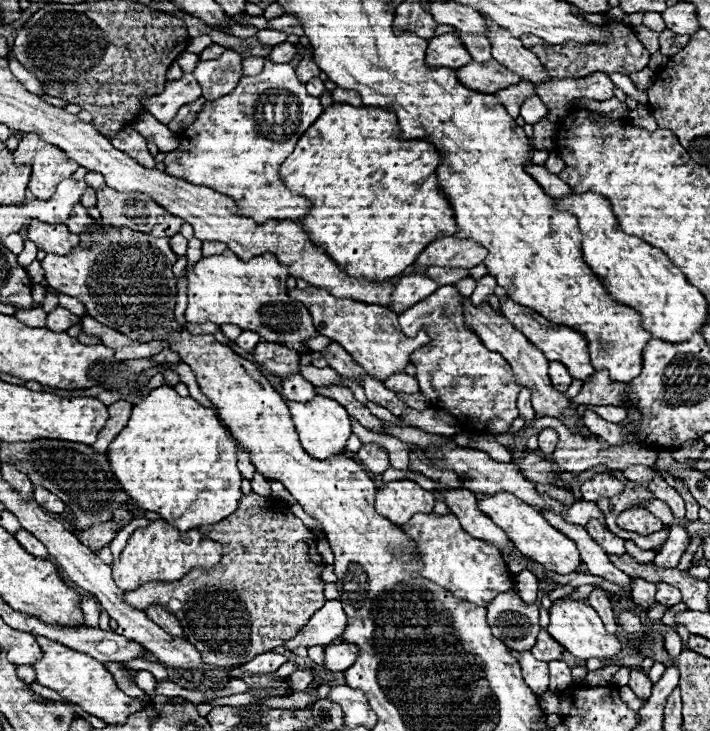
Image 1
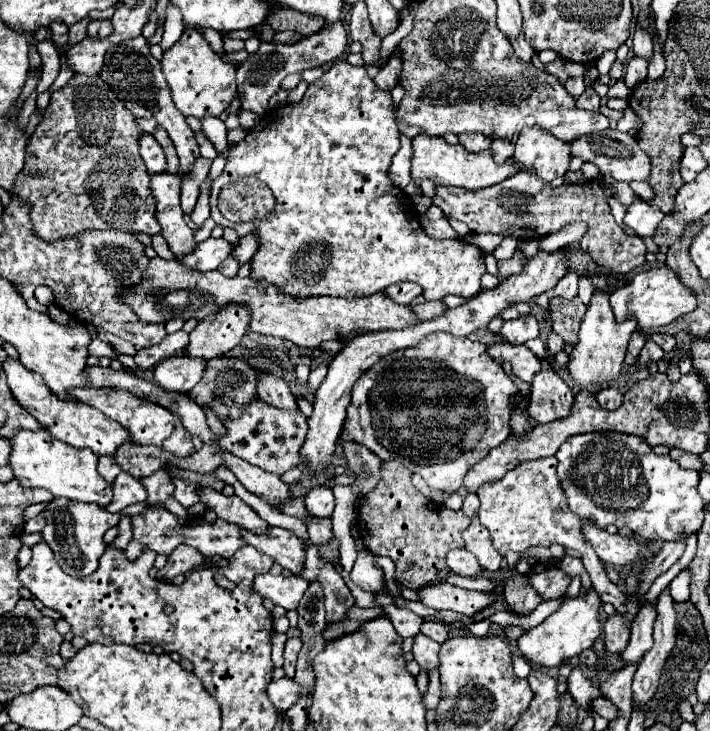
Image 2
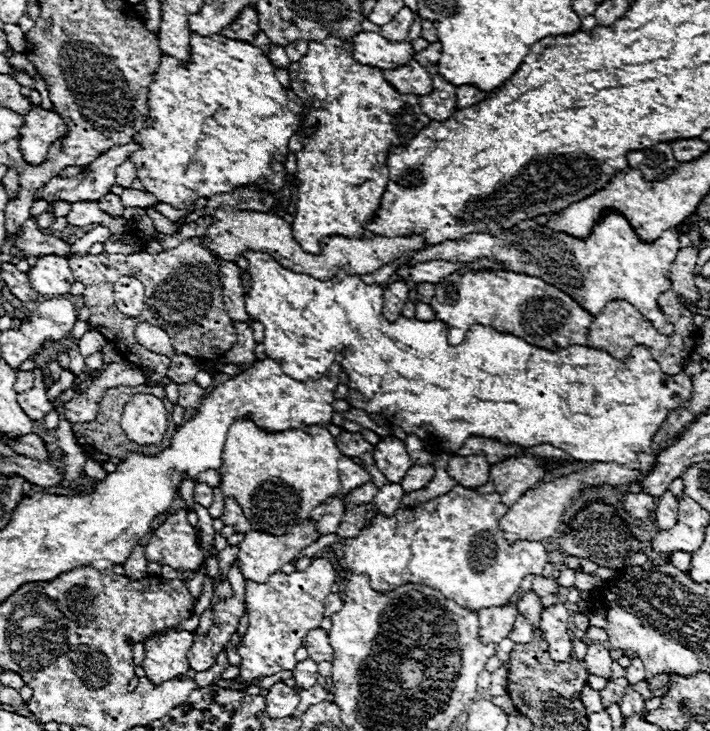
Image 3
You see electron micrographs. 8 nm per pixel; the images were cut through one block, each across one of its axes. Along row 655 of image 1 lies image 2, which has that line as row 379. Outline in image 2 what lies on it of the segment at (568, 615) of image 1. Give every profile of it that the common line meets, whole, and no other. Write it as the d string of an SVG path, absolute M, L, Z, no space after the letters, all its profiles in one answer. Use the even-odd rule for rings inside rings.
M594 292L590 306L586 310L586 316L580 324L578 342L574 344L574 350L570 352L570 362L566 364L572 380L578 384L580 390L588 390L590 394L598 394L602 388L600 384L616 382L622 366L624 366L624 354L628 346L628 336L636 330L636 320L624 320L618 324L612 316L612 308L608 304L608 294Z

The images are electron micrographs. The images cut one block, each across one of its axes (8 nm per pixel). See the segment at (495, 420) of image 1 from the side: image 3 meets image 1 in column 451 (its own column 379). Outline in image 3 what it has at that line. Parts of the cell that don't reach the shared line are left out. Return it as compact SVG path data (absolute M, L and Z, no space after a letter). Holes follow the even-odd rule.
M244 250L240 256L248 260L250 276L250 290L244 294L246 312L250 318L264 324L266 356L282 362L288 376L304 382L326 376L336 354L346 352L342 368L346 368L350 378L350 406L386 416L390 424L404 428L406 434L416 434L434 450L456 452L466 438L484 436L512 442L522 448L548 442L580 462L618 462L628 468L638 468L638 454L650 450L652 436L658 432L668 412L678 408L680 402L688 400L692 394L690 376L684 372L678 376L664 374L644 346L634 346L632 354L622 362L614 360L604 350L588 346L552 352L532 346L512 334L500 334L488 326L472 326L460 346L450 346L448 324L440 320L422 322L404 316L396 322L384 320L384 288L378 284L368 286L360 276L340 270L324 282L308 274L292 272L268 254Z

